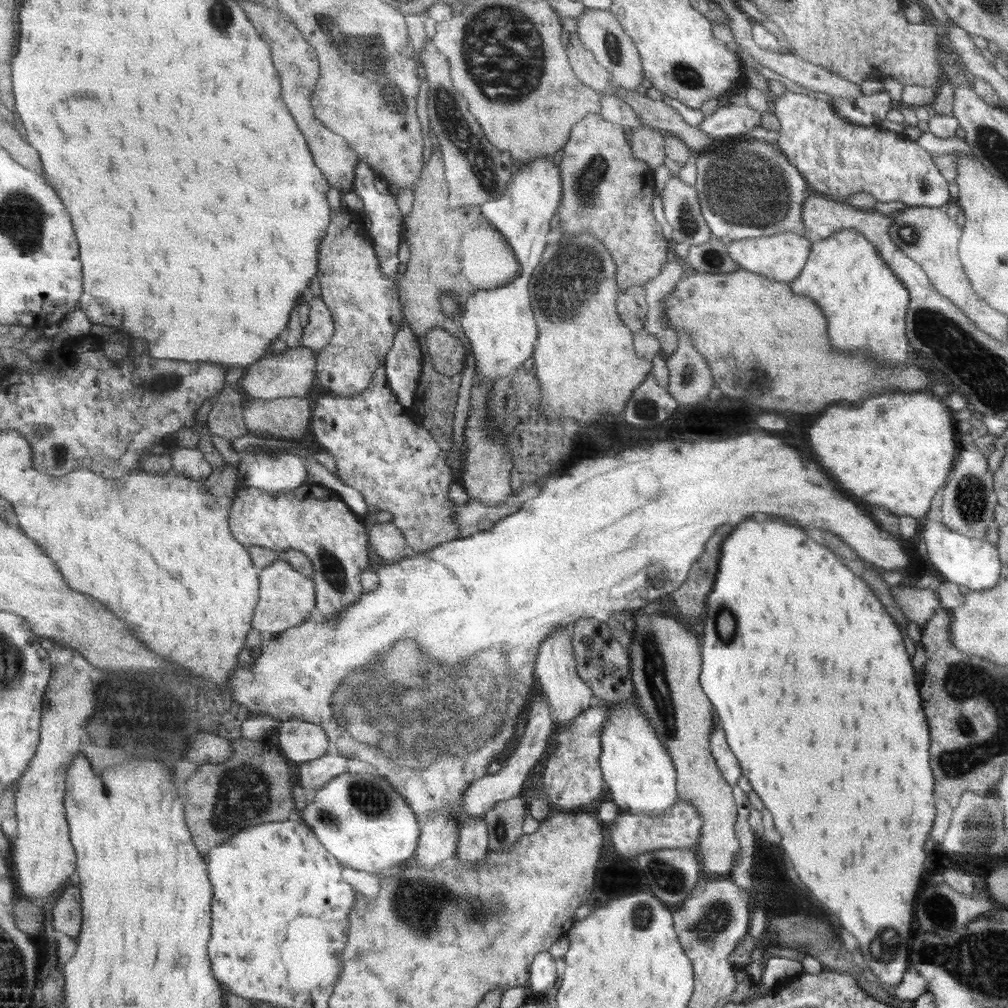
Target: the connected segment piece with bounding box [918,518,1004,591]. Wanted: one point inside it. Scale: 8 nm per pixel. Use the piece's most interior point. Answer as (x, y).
(970, 562)

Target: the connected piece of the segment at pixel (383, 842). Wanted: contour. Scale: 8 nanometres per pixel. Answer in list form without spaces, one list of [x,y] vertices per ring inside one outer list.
[[[373,770],[365,773],[345,773],[329,781],[325,787],[310,793],[310,798],[302,814],[298,817],[307,822],[322,840],[323,846],[338,858],[343,867],[364,870],[373,874],[385,870],[387,866],[395,866],[399,862],[411,862],[416,857],[422,825],[418,814],[410,803],[387,777],[382,777]]]

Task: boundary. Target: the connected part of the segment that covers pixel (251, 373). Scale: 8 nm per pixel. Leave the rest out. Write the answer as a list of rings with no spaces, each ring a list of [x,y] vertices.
[[[299,345],[287,347],[282,352],[275,353],[271,362],[257,361],[251,365],[242,380],[245,395],[276,399],[283,397],[308,397],[309,390],[315,384],[318,354],[313,349]]]

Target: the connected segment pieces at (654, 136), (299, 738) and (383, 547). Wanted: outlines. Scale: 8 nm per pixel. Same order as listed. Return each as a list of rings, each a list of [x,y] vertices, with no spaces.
[[[641,125],[631,130],[634,154],[646,162],[653,170],[665,164],[666,149],[664,134],[661,130]]]
[[[299,719],[282,721],[277,731],[280,748],[297,764],[327,755],[330,738],[322,726]]]
[[[392,521],[376,523],[370,529],[370,544],[383,563],[399,560],[407,550],[406,537]]]

